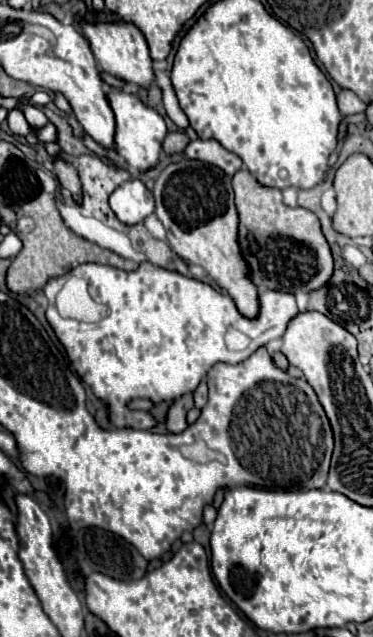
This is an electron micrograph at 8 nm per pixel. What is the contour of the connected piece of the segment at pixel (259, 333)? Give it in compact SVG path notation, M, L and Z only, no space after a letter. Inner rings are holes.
M143 261L139 269L131 273L109 265L87 265L83 271L83 277L89 279L89 293L95 293L95 301L103 303L109 315L99 323L63 319L57 313L55 295L67 277L55 277L43 289L49 299L47 321L63 343L81 381L89 385L99 399L109 403L111 423L117 427L151 429L155 425L153 417L143 411L129 411L129 399L141 397L153 403L179 399L195 391L215 363L235 365L245 361L259 347L281 337L289 319L299 315L295 295L261 291L261 311L255 319L247 319L237 311L229 295L221 295L211 285L197 279L155 267L149 261ZM229 327L235 327L235 351L231 351L225 341Z

